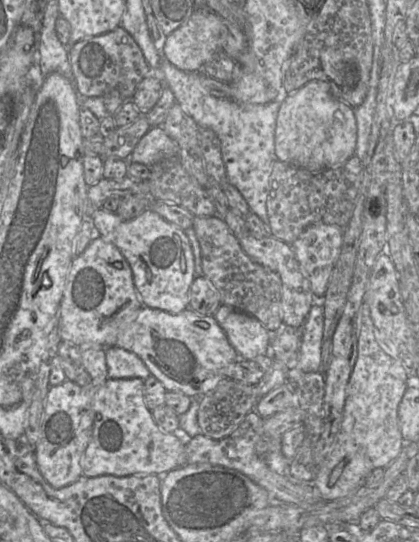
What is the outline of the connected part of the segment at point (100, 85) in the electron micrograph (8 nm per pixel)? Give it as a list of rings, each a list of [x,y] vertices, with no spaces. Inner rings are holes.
[[[123,28],[86,38],[68,46],[69,60],[75,81],[75,89],[80,98],[120,97],[131,100],[137,85],[147,75],[152,74],[146,59],[132,36]]]

